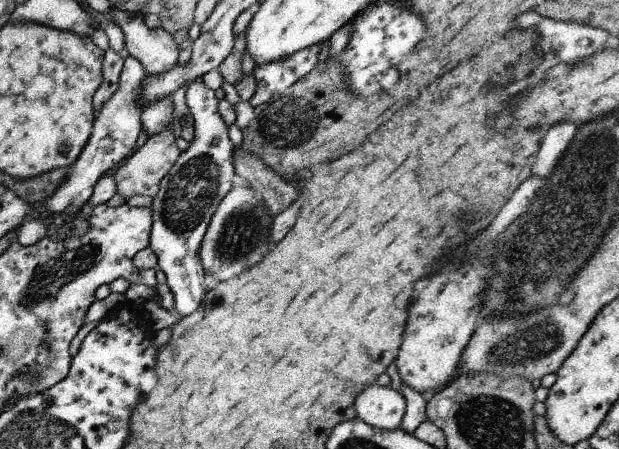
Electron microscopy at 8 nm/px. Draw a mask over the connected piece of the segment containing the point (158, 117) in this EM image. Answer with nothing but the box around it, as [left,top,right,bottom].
[140,96,174,139]

